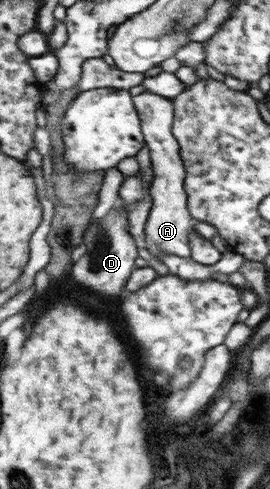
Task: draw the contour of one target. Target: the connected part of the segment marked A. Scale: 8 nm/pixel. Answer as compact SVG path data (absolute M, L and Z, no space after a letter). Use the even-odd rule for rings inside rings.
M145 91L134 97L134 105L138 109L139 116L142 117L142 130L146 137L154 172L154 180L150 187L153 204L145 224L147 249L159 261L162 261L163 254L191 258L189 230L195 227L196 222L188 208L188 193L184 186L186 167L180 154L180 144L173 133L174 100Z

